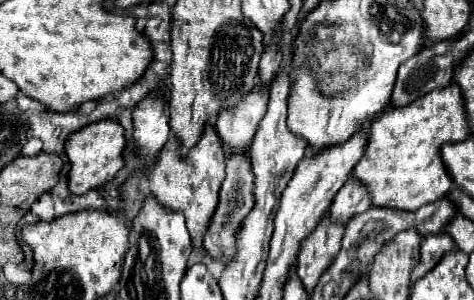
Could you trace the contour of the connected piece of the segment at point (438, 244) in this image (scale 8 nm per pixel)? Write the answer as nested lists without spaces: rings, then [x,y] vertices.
[[[433,233],[429,237],[423,237],[423,241],[421,241],[421,261],[413,269],[411,281],[417,281],[419,277],[423,277],[429,269],[433,269],[439,263],[439,259],[445,253],[455,251],[455,249],[457,249],[457,243],[453,241],[453,237],[449,237],[449,233]]]

